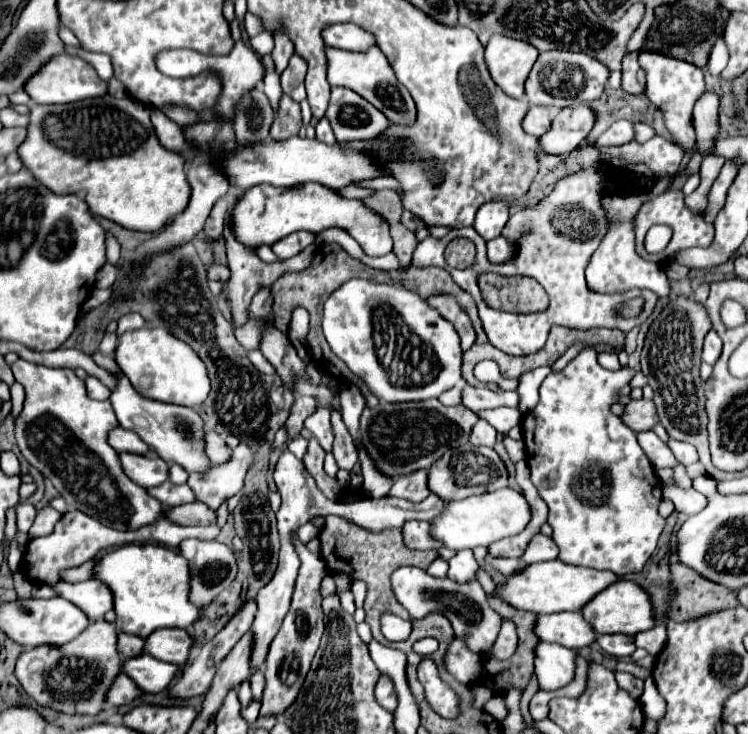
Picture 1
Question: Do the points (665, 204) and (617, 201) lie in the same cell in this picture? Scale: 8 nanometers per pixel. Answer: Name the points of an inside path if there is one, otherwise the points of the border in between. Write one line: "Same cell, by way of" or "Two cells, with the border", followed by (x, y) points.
Two cells, with the border (665, 263), (645, 260), (645, 257), (642, 257), (637, 252), (634, 225), (636, 215), (641, 206), (650, 201), (652, 197), (660, 196), (671, 186)

